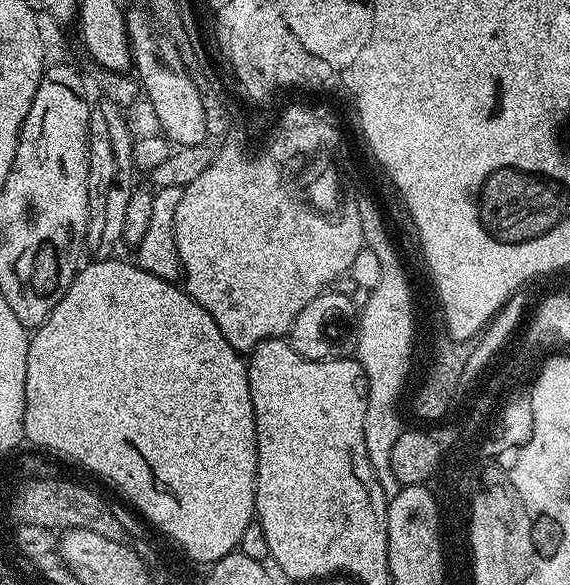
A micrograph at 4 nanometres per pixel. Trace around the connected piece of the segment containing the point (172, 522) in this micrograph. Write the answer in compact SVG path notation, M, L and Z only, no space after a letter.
M92 259L92 264L84 263L76 272L73 282L69 286L69 290L61 298L61 302L57 302L57 306L53 306L53 310L49 314L49 318L45 318L45 322L38 325L30 333L29 343L27 346L27 369L25 370L25 418L23 419L23 434L29 436L29 442L37 446L49 446L57 452L60 457L76 460L83 468L88 468L91 472L96 472L103 480L108 480L113 487L119 488L120 492L131 499L136 510L140 512L142 519L155 520L162 525L167 532L175 536L179 540L181 546L178 551L185 554L191 560L196 560L199 564L210 566L215 561L225 558L231 552L238 549L241 542L241 534L245 534L245 526L249 526L256 519L255 514L255 483L257 482L257 466L259 465L259 447L257 446L257 438L255 437L255 407L253 406L253 398L249 390L249 378L247 377L247 365L244 357L235 351L233 346L229 346L229 342L225 342L225 338L221 334L221 330L217 326L217 322L213 322L213 318L209 318L209 314L192 296L184 290L178 283L162 280L157 278L155 274L149 274L144 268L139 267L138 263L127 260L108 259Z

